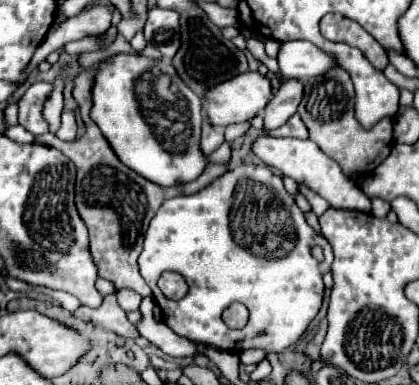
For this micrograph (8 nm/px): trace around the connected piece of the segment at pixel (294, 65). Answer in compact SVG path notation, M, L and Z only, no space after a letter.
M283 42L279 48L279 70L285 78L309 80L337 68L333 54L317 48L311 42Z

